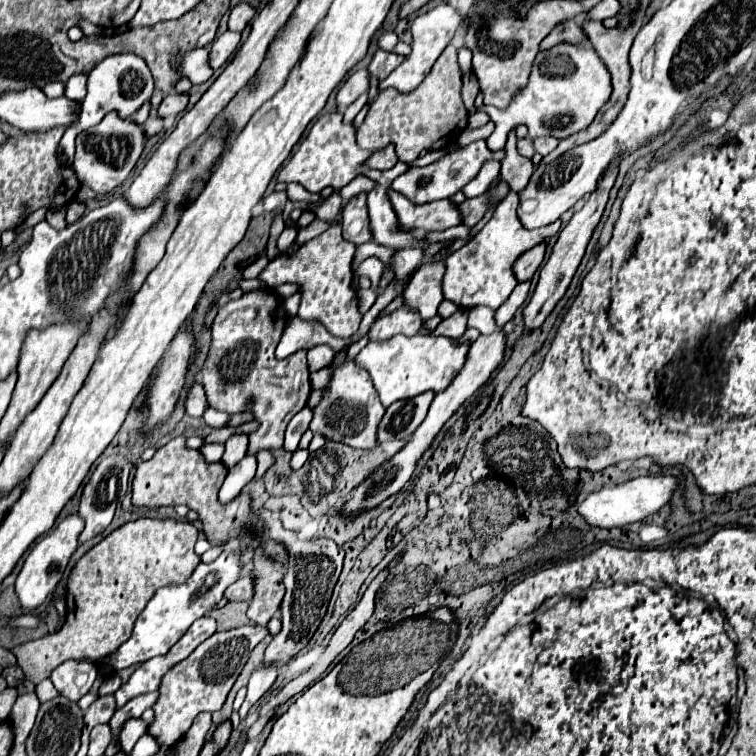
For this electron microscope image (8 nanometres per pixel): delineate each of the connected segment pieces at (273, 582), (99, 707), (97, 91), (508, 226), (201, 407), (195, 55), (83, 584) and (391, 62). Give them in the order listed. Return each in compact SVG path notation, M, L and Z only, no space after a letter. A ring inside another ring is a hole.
M253 550L253 564L255 564L255 596L249 602L247 616L259 624L267 626L273 614L279 612L281 598L285 594L283 576L281 576L281 562L279 560L259 560Z
M99 696L89 710L85 712L85 726L83 726L83 734L81 734L81 750L83 754L87 754L87 744L89 744L89 732L93 726L97 724L107 724L109 718L115 712L115 698L113 696Z
M113 54L107 56L103 62L99 62L91 72L89 72L89 80L87 80L87 96L83 100L83 110L81 110L81 118L79 124L69 128L63 138L61 138L61 154L67 166L71 166L73 162L73 154L75 154L75 136L85 130L91 128L95 124L101 122L101 118L111 112L117 110L121 118L131 116L143 102L147 102L153 94L153 78L149 72L149 66L145 64L145 60L137 54Z
M509 194L497 206L497 210L489 218L489 222L479 232L479 236L473 238L469 244L465 244L459 250L459 254L455 252L455 256L451 256L445 261L446 272L442 284L445 298L453 300L457 306L463 306L463 308L473 308L473 306L483 304L483 306L497 310L517 286L517 278L513 274L515 260L529 248L555 236L559 232L561 224L563 222L557 220L545 228L525 230L525 226L521 226L521 220L517 218L517 196ZM495 224L499 224L497 230L495 230Z
M193 384L193 388L189 390L189 396L187 396L185 404L187 404L187 414L189 416L203 420L205 410L211 408L211 404L207 400L207 394L203 390L203 384Z
M205 48L191 50L183 56L181 76L187 76L193 84L203 84L213 76L213 68L209 66L209 52Z
M139 518L119 526L95 544L73 566L65 594L67 616L61 630L47 634L47 638L15 646L13 654L17 656L17 664L23 668L25 678L39 684L49 678L61 662L99 662L113 654L131 636L135 620L145 610L149 598L153 598L161 586L185 582L197 568L201 562L193 550L197 536L199 532L191 522Z
M377 50L373 60L371 60L371 64L369 64L369 72L371 72L371 76L377 76L379 80L383 80L403 60L405 60L405 56L399 56L399 54L393 54L393 52L385 52L385 50Z

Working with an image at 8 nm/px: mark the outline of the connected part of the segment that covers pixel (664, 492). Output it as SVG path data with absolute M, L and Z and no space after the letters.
M657 474L657 476L637 476L633 480L627 480L613 488L601 488L593 492L589 498L585 498L579 504L579 514L591 524L599 528L623 528L633 522L641 522L647 516L659 512L663 506L667 506L679 488L681 480L673 474Z

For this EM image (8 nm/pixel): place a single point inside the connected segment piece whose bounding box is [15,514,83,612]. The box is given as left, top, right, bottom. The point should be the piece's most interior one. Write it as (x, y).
(44, 567)

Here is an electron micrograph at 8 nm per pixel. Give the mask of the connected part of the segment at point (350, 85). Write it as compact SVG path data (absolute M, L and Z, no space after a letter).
M357 70L339 90L337 94L337 106L339 110L345 110L355 98L365 94L369 90L369 72L367 70Z

